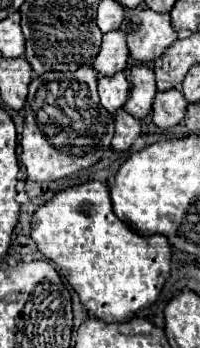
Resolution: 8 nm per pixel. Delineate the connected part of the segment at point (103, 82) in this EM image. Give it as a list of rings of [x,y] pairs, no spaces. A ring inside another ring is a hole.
[[[123,71],[111,77],[99,75],[99,99],[109,113],[115,113],[117,109],[121,109],[127,101],[127,95],[129,95],[129,83]]]

